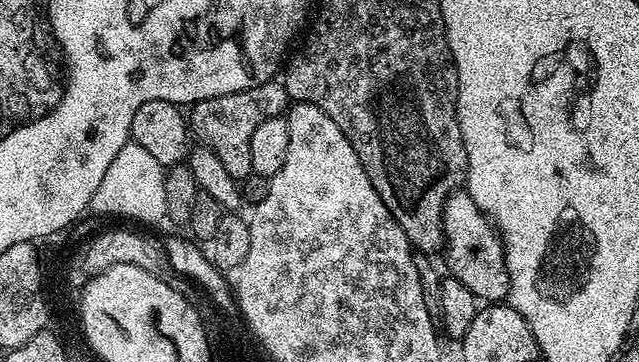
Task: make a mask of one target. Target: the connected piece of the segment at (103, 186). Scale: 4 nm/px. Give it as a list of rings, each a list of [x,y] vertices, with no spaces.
[[[133,142],[126,143],[108,167],[104,179],[90,201],[91,211],[124,216],[138,222],[152,224],[166,218],[164,193],[165,169],[147,150]]]

